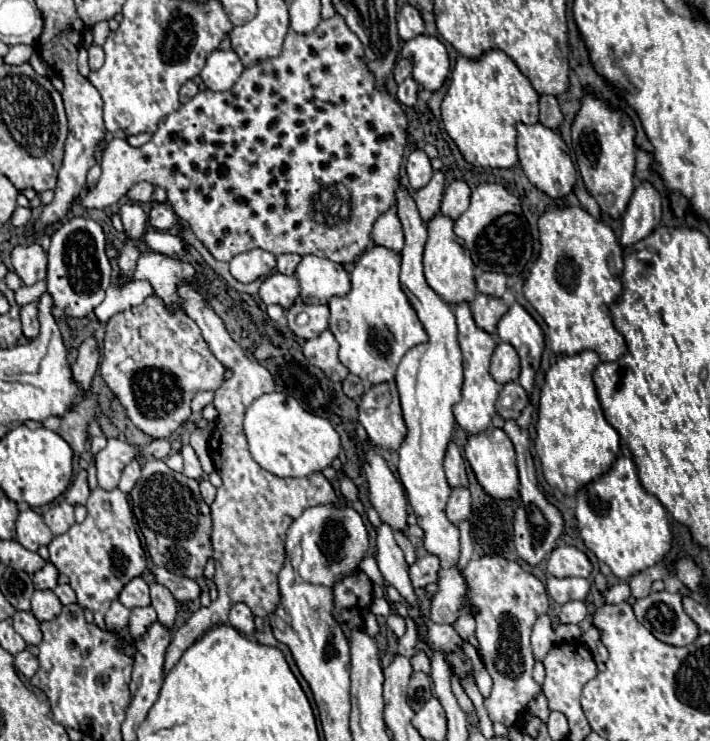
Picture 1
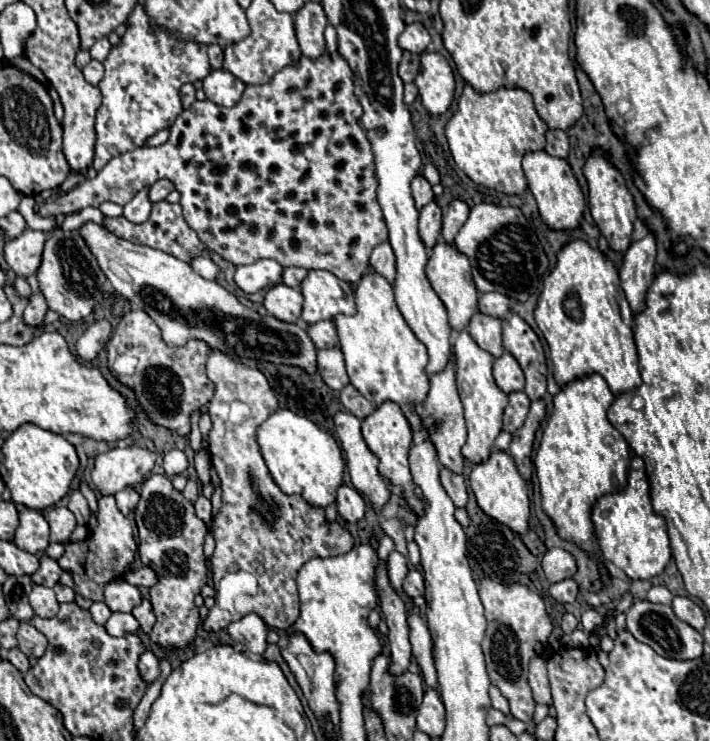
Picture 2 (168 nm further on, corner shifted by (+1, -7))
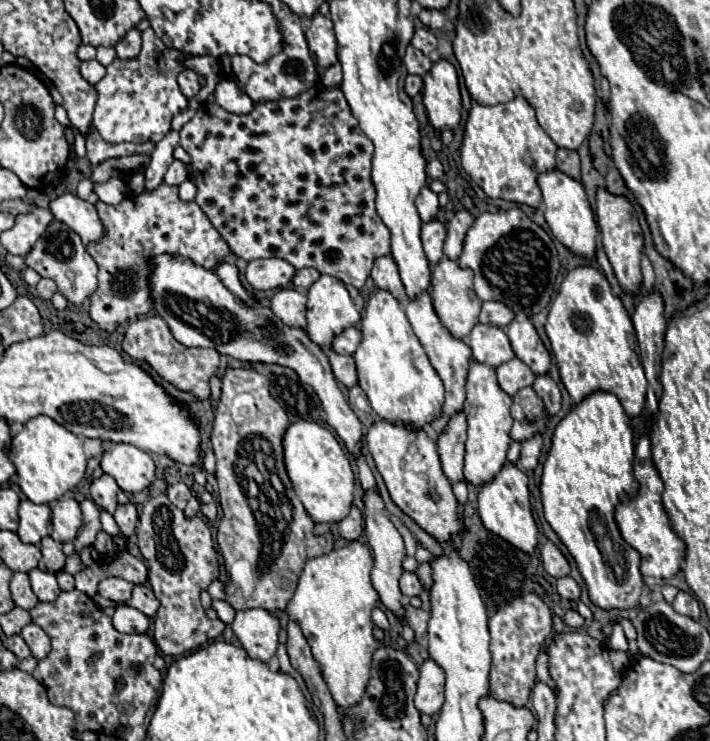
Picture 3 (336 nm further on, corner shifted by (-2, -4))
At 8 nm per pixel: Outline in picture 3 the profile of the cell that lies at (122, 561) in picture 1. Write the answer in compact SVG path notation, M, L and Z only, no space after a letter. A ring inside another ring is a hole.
M103 474L103 476L95 478L95 480L91 482L91 488L89 488L89 490L91 490L93 502L95 502L99 508L103 508L103 510L107 510L107 512L115 512L119 486L117 486L117 482L113 480L113 476Z

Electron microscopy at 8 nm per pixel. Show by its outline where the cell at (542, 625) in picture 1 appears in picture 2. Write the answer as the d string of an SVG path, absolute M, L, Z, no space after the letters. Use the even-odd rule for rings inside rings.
M536 655L530 661L528 681L534 693L534 701L548 705L552 697L550 697L550 685L548 685L548 675L546 675L546 655Z

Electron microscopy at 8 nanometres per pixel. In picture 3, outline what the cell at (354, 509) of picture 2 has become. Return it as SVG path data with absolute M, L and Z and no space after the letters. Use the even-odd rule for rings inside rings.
M353 506L349 516L339 522L339 534L345 540L359 540L363 536L363 514L357 506Z

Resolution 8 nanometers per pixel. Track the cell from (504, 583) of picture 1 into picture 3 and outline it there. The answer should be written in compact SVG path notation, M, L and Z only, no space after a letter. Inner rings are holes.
M525 594L507 606L501 606L489 618L491 634L491 692L495 698L525 706L535 684L535 658L551 634L551 610L537 594Z

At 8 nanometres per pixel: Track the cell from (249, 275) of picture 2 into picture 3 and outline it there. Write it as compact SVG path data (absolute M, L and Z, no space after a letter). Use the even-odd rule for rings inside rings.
M281 258L267 260L251 260L245 270L247 282L257 290L275 290L291 286L295 276L295 268Z

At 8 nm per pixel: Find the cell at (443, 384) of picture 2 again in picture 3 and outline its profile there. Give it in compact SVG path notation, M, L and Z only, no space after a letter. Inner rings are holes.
M427 290L421 292L417 298L409 300L409 304L405 306L405 314L407 314L407 318L409 318L413 330L415 330L417 338L419 338L419 342L423 344L423 348L425 348L425 352L427 352L433 368L437 370L437 374L441 376L441 380L445 384L445 406L443 406L443 414L437 420L433 420L433 424L431 424L435 428L435 432L439 434L443 430L443 426L447 424L447 420L455 412L459 412L461 406L463 406L463 400L465 400L465 376L467 376L469 364L471 364L471 350L469 350L469 346L463 340L453 338L447 332L447 328L439 322L437 314L433 310L431 294Z

